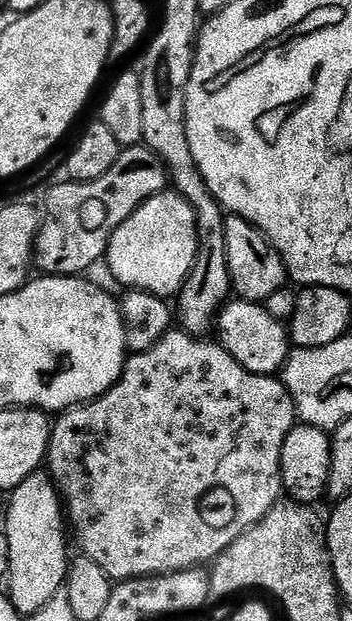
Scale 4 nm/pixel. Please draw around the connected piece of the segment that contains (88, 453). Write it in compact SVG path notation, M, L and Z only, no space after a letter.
M170 330L161 341L151 346L151 350L133 352L126 359L123 374L119 382L111 386L111 390L104 392L98 400L90 400L76 408L66 408L52 421L47 471L57 485L57 491L67 509L67 520L76 547L78 544L80 551L91 558L91 562L99 562L110 580L120 582L143 576L166 576L188 568L201 568L216 560L227 550L227 546L231 546L231 542L235 542L235 538L239 538L247 529L254 528L282 499L283 442L287 442L287 434L291 434L298 423L297 406L285 388L284 379L276 375L260 376L249 372L239 362L235 362L235 358L231 358L226 348L214 341L212 344L209 338L198 338L184 330Z

